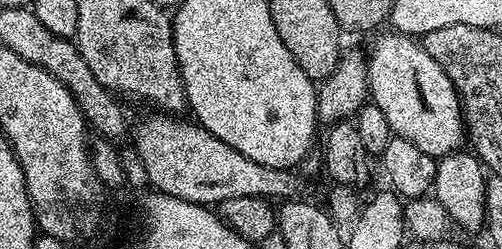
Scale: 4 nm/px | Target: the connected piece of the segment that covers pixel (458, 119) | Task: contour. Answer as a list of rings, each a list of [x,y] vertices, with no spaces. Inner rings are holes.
[[[387,32],[379,34],[372,54],[369,52],[366,57],[371,104],[382,107],[382,115],[386,115],[386,123],[390,123],[395,136],[410,139],[426,155],[439,159],[457,152],[463,146],[460,144],[465,144],[466,126],[456,88],[415,36]]]

